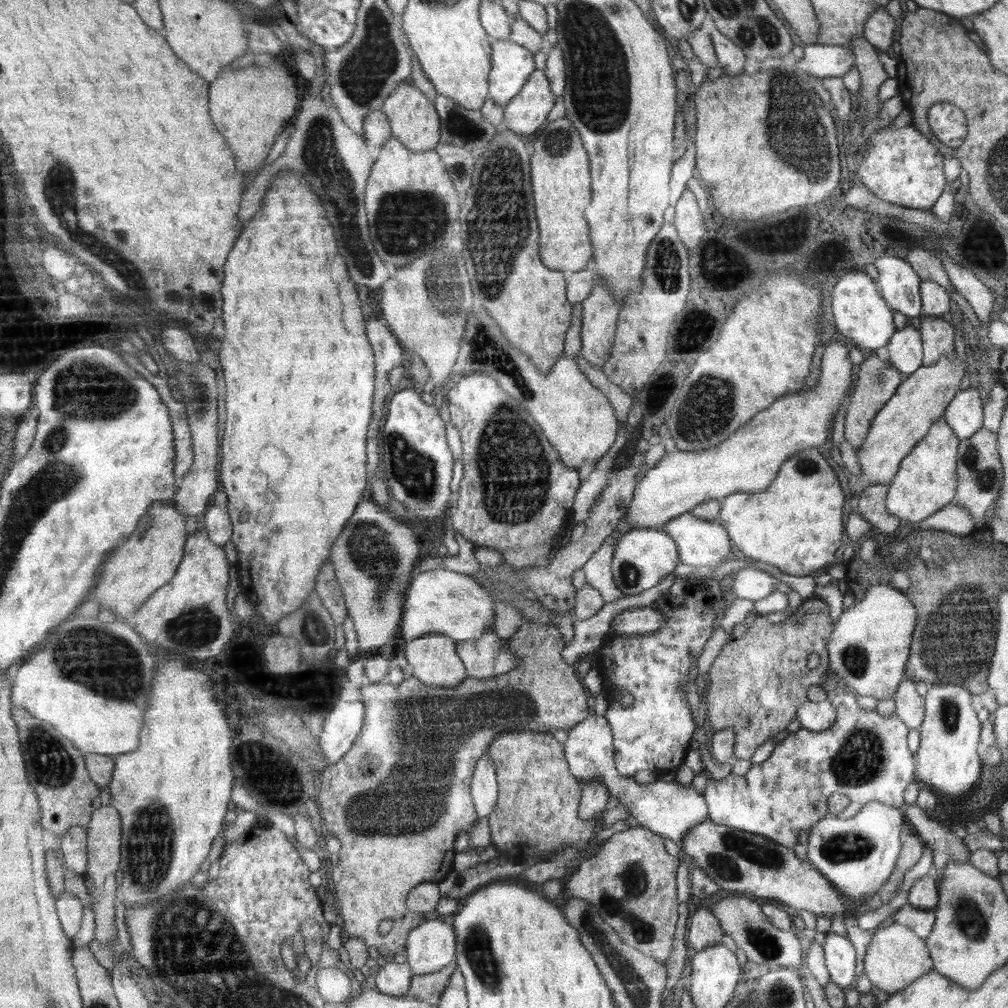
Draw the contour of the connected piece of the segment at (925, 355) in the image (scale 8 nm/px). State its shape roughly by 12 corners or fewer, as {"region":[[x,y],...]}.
{"region":[[945,317],[917,324],[921,366],[953,360],[953,330]]}

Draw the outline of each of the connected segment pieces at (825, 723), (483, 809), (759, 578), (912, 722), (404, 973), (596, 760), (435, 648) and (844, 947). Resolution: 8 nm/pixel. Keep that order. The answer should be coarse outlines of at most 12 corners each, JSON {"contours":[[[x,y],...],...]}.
{"contours":[[[825,699],[806,700],[796,710],[801,728],[829,728],[836,712]],[[485,753],[472,780],[479,818],[491,816],[498,803],[495,763]],[[755,567],[737,573],[730,597],[757,602],[791,589]],[[915,682],[897,685],[894,714],[909,729],[918,729],[924,697]],[[382,963],[376,988],[407,997],[414,972],[405,963]],[[606,715],[569,730],[564,749],[582,788],[600,776],[638,826],[676,844],[708,816],[675,780],[641,784],[616,767]],[[450,636],[401,648],[419,680],[456,687],[469,677]],[[829,931],[820,945],[830,982],[845,989],[854,979],[848,937]]]}

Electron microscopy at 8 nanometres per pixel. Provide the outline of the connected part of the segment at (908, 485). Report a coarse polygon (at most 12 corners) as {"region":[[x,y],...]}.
{"region":[[942,418],[899,463],[884,506],[921,522],[953,502],[958,439]]}

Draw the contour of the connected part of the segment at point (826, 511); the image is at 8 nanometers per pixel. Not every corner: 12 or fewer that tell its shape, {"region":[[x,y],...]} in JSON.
{"region":[[817,449],[720,500],[739,557],[791,576],[835,562],[837,477]]}

